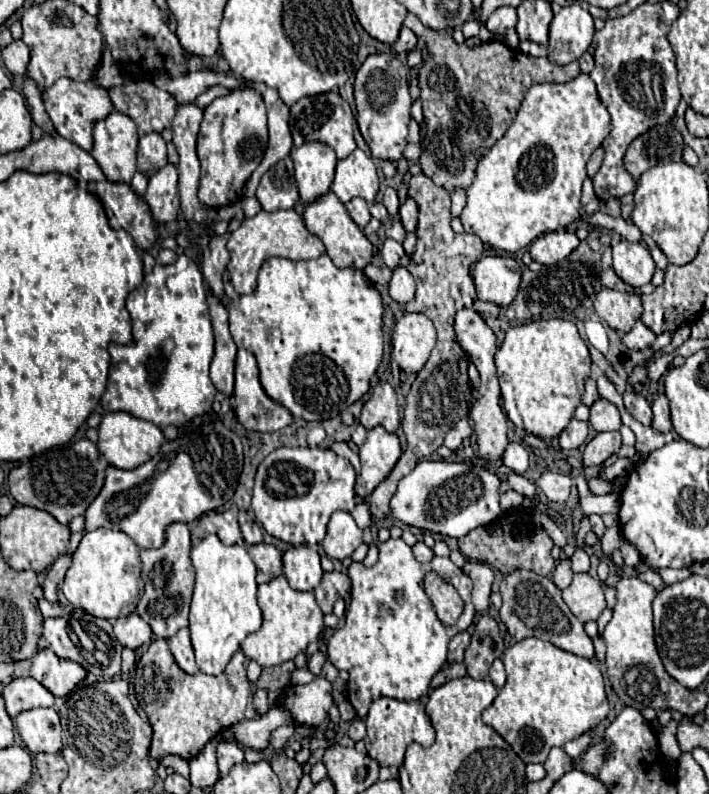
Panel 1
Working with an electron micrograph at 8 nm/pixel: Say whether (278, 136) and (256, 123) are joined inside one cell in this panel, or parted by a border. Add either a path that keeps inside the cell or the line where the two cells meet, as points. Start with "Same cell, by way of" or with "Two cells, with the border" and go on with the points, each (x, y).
Two cells, with the border (244, 197), (245, 184), (263, 161), (268, 146), (268, 114), (266, 104), (256, 87)

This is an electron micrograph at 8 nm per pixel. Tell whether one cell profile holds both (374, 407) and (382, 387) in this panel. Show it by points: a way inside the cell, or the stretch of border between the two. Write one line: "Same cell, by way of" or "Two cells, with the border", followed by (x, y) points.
Same cell, by way of (376, 397)

